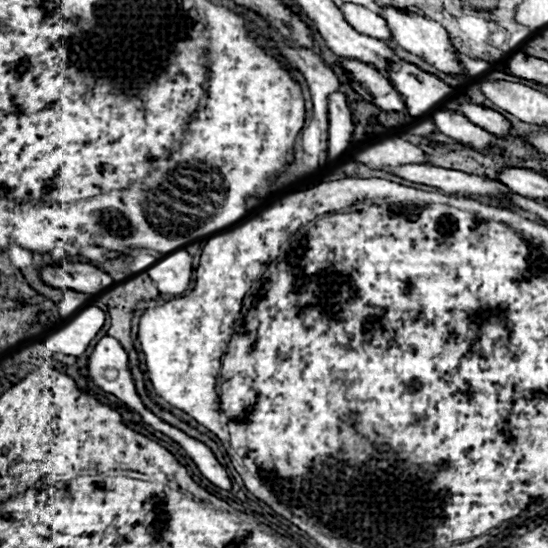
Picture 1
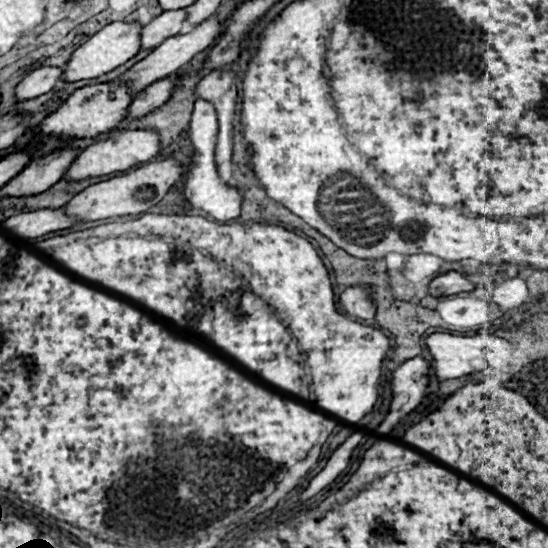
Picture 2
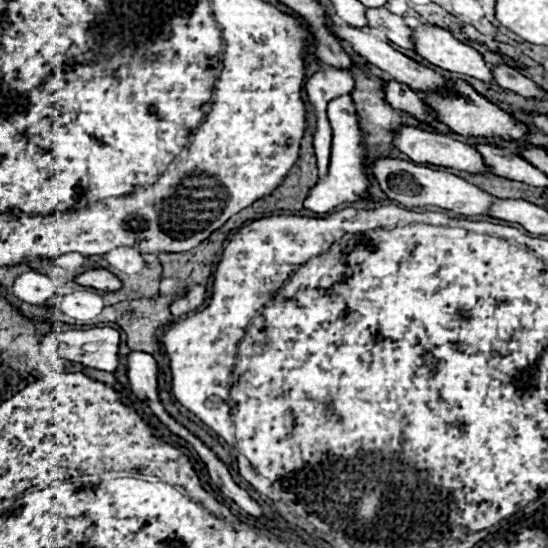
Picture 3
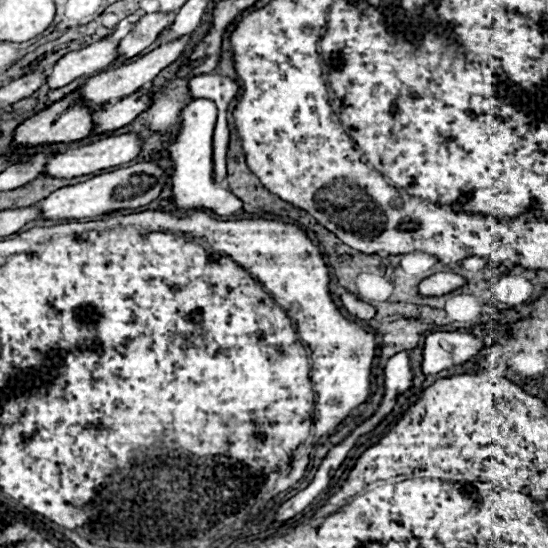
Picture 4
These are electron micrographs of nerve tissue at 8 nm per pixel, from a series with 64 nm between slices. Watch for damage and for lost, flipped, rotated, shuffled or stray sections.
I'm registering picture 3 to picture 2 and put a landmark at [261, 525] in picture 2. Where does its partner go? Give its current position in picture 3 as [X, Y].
[294, 537]

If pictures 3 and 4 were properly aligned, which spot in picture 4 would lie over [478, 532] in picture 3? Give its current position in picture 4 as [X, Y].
[69, 532]

